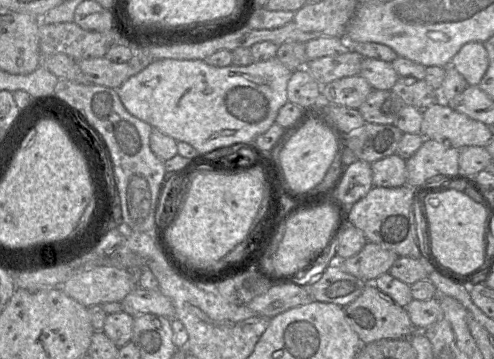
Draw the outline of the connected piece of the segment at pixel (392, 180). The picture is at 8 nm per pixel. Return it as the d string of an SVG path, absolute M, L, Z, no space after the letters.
M392 154L371 163L373 186L396 188L407 185L406 160Z

